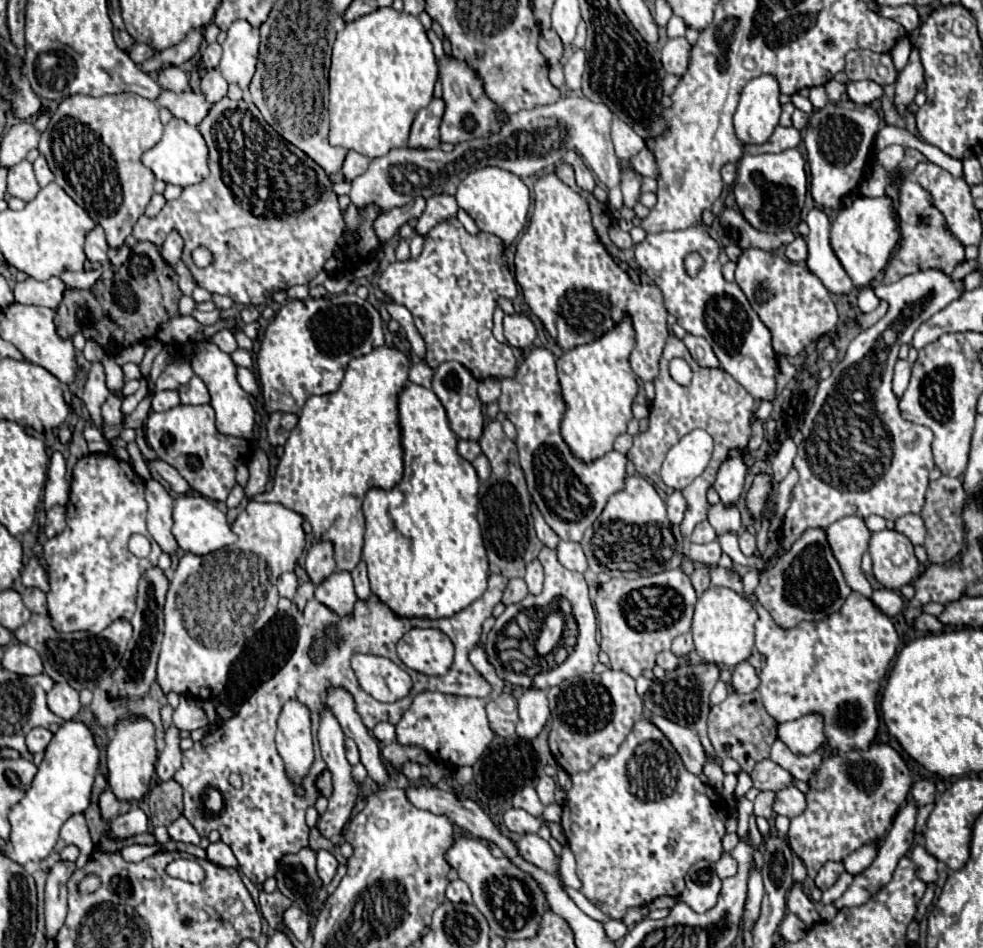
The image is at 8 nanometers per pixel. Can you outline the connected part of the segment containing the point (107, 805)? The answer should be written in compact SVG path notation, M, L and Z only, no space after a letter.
M109 789L103 791L101 797L99 797L99 809L101 809L101 817L103 817L105 821L111 821L111 819L127 813L129 807L131 807L131 803L115 799L115 795L113 795Z

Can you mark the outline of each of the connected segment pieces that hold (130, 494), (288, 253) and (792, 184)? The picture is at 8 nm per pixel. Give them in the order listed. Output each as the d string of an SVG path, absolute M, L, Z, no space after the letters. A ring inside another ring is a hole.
M93 453L81 457L73 467L73 481L71 481L71 495L67 503L67 527L63 533L53 537L45 543L45 559L49 563L49 615L53 627L59 633L73 633L73 631L87 631L87 633L101 633L109 627L115 619L131 619L135 613L135 597L137 597L137 583L143 569L157 565L157 557L161 547L153 541L145 525L147 517L147 503L145 503L145 481L133 471L131 463L119 461L109 453ZM133 533L145 535L153 549L151 557L139 559L127 549L127 541Z
M223 97L223 101L215 103L215 105L209 109L207 117L199 123L199 131L201 131L201 135L203 135L203 139L207 141L207 147L209 147L209 169L211 169L209 177L207 177L205 181L197 183L197 185L185 187L183 193L181 193L181 197L175 199L175 201L167 201L165 207L159 211L157 217L141 215L141 217L137 219L137 223L135 223L135 227L133 227L133 237L135 237L137 241L149 241L149 243L153 243L153 245L157 245L157 247L163 247L167 235L169 235L171 231L179 231L179 235L181 235L183 241L185 241L183 263L185 263L185 265L189 267L189 271L193 273L193 279L197 281L197 285L203 287L203 289L207 289L209 293L227 295L227 297L231 297L237 305L255 305L255 307L257 307L257 305L265 305L265 303L271 301L271 293L273 293L273 291L285 291L285 289L289 289L289 287L293 287L293 285L307 285L311 279L317 277L317 273L323 269L325 261L335 253L335 241L339 239L339 233L343 233L343 229L345 229L345 219L343 219L343 213L341 213L341 209L339 209L337 195L335 195L335 191L331 189L331 181L329 181L329 177L325 175L325 171L323 171L313 159L309 159L303 151L299 151L299 149L293 147L289 141L285 141L285 139L263 119L261 111L259 111L251 101L247 101L247 99L231 101L231 99ZM293 199L299 199L299 205L287 205L287 203L293 201ZM197 245L203 245L203 247L207 247L207 249L213 253L213 257L215 257L213 265L209 265L209 267L205 267L205 269L197 269L197 267L195 267L195 263L191 261L191 251L193 251Z
M787 149L783 153L745 153L737 163L737 181L733 185L735 201L743 217L759 231L777 233L785 229L795 229L801 221L801 209L805 203L807 177L805 159L797 149Z

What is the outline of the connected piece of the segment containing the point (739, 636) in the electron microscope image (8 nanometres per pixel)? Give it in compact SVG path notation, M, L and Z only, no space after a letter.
M711 587L697 599L695 617L693 617L693 641L697 655L713 665L735 667L747 661L753 653L753 623L757 621L757 613L749 601L745 601L739 593L727 587Z

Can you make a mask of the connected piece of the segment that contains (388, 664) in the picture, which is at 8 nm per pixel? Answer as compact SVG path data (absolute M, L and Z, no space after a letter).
M353 655L351 669L365 693L381 703L403 699L411 689L411 677L393 661L375 655Z

